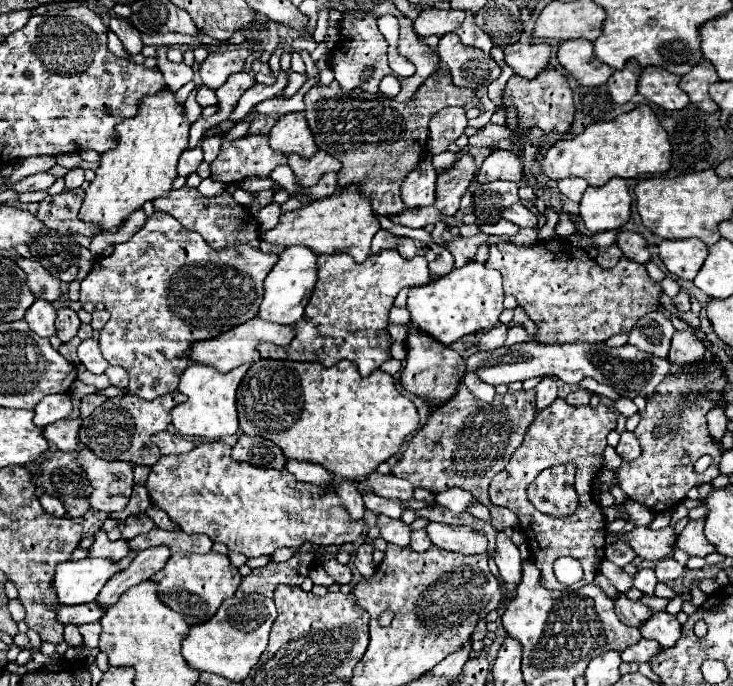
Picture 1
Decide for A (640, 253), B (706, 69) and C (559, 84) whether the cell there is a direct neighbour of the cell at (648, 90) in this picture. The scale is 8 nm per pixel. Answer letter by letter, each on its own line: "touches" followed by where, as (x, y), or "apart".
A: apart
B: touches (683, 90)
C: apart

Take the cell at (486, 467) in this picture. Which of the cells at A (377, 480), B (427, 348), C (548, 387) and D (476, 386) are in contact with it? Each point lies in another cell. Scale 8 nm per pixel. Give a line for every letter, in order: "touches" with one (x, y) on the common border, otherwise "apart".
A: touches (403, 478)
B: touches (450, 396)
C: touches (535, 400)
D: touches (476, 396)

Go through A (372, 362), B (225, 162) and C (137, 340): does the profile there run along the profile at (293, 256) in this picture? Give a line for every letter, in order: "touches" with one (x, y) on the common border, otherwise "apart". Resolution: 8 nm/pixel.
A: touches (312, 291)
B: apart
C: touches (263, 283)

